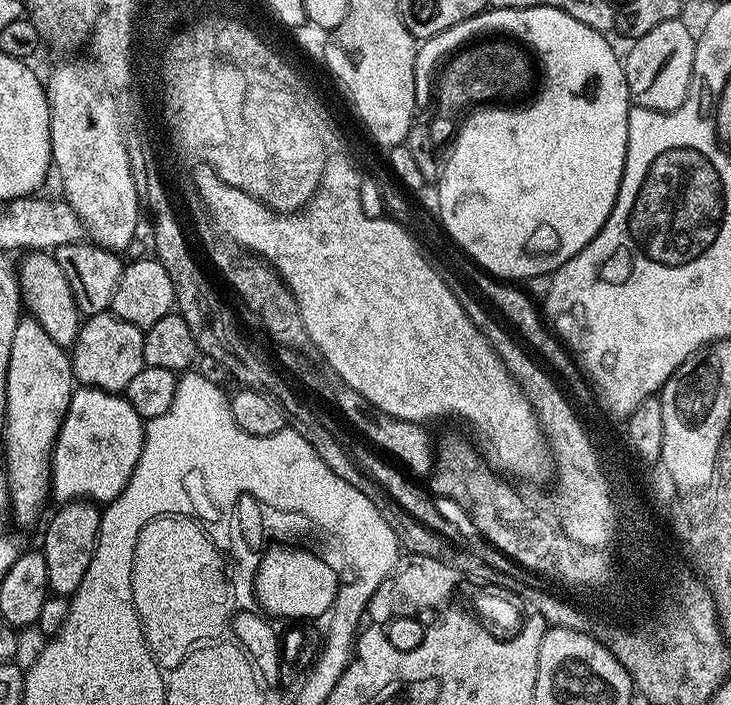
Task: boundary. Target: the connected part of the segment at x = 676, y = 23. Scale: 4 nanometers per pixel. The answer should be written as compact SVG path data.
M677 18L662 22L662 26L654 26L650 34L642 34L642 38L635 40L628 57L623 57L628 95L635 107L649 108L655 112L673 112L682 106L682 102L686 102L688 87L692 85L696 36L682 21Z

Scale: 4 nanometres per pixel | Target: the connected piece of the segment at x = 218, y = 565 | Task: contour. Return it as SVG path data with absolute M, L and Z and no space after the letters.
M156 516L146 526L142 526L142 534L138 534L138 546L134 550L134 570L132 571L132 593L134 594L134 606L140 619L140 625L144 631L144 640L152 651L161 669L169 670L179 665L192 651L215 645L221 639L220 636L228 628L228 619L232 616L232 584L228 581L228 572L224 569L225 553L216 547L211 536L204 531L203 527L190 516Z

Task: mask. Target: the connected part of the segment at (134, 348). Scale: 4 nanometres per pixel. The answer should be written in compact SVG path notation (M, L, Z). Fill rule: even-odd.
M111 311L87 317L80 325L80 333L70 349L72 375L81 385L100 388L104 392L123 393L131 380L146 365L144 362L145 329L134 326Z

